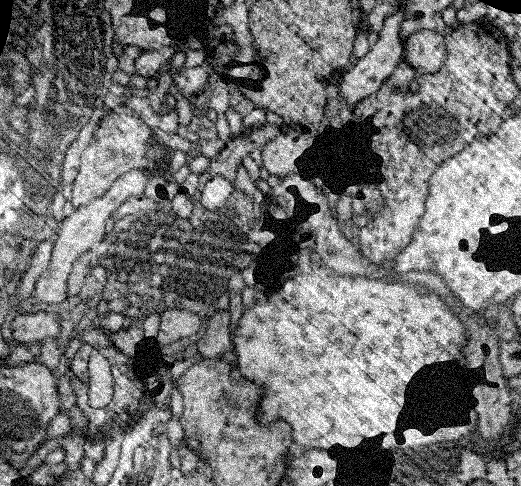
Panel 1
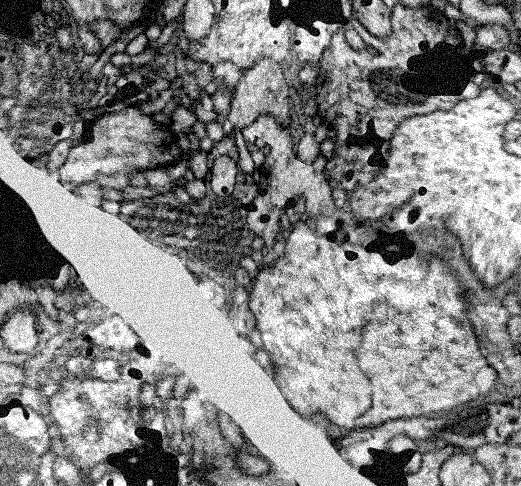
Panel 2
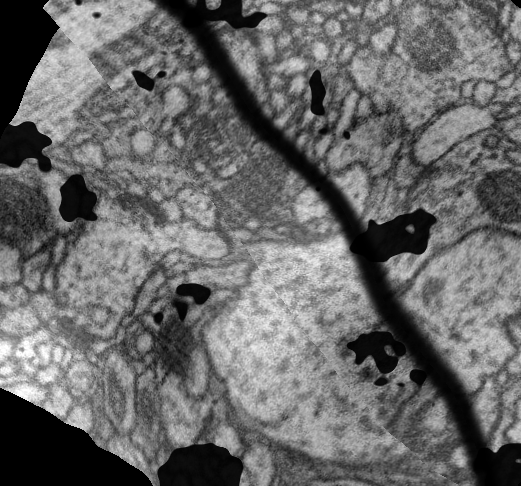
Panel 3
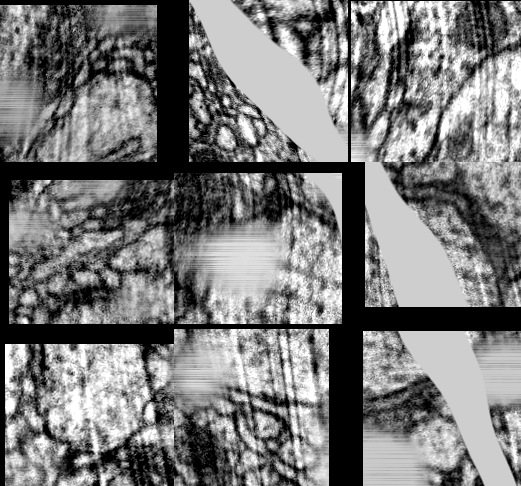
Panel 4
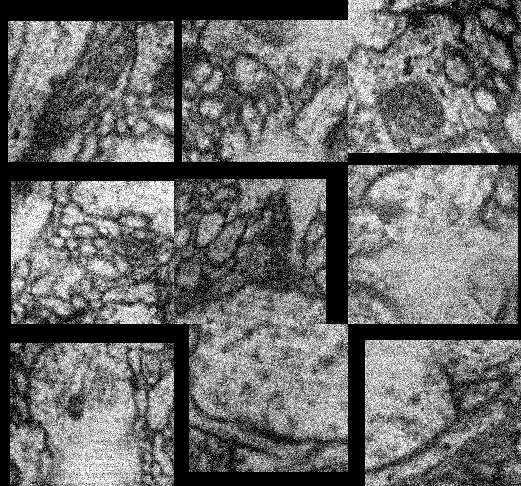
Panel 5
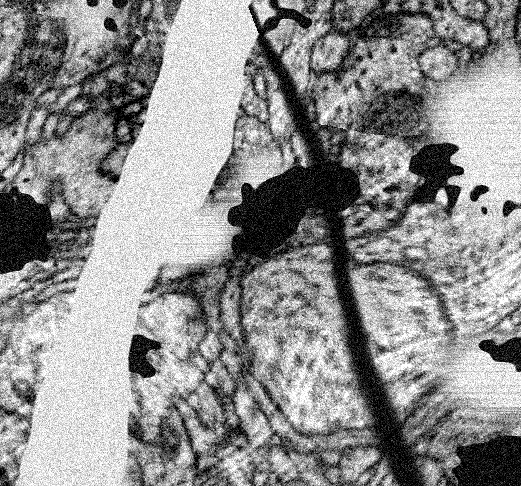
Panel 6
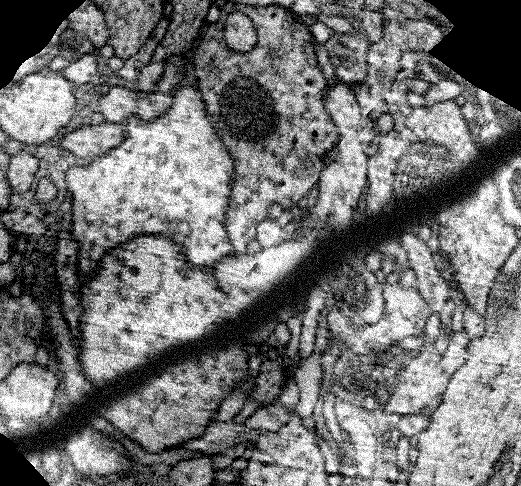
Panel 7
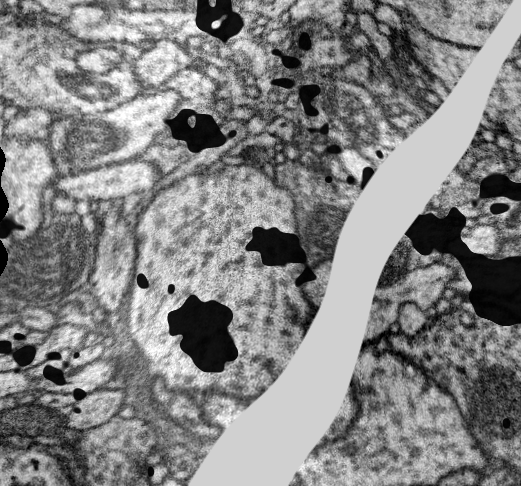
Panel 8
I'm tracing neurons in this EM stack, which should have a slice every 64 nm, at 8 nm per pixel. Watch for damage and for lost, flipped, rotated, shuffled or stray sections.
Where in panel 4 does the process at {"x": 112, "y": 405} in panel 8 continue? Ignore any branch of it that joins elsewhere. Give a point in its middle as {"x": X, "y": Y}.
{"x": 435, "y": 440}

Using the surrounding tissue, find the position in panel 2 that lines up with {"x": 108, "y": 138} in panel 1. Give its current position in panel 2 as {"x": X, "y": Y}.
{"x": 102, "y": 128}

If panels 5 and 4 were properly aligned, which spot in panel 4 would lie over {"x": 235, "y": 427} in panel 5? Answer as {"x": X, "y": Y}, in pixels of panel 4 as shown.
{"x": 240, "y": 393}

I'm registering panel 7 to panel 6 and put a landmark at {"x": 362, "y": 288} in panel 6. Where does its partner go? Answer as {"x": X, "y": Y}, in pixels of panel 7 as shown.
{"x": 173, "y": 282}

